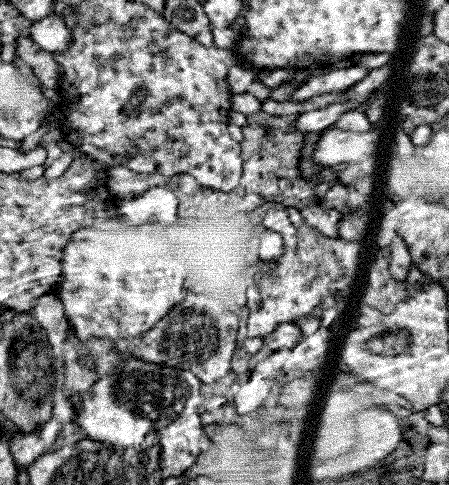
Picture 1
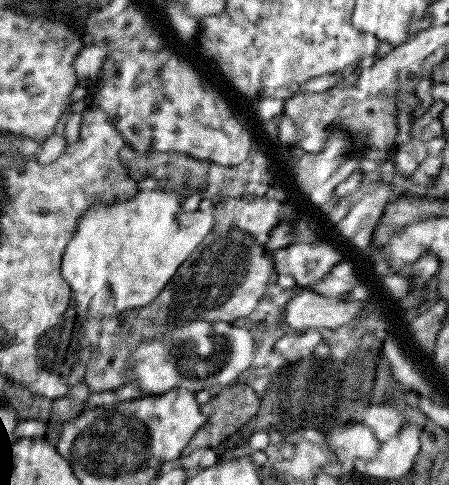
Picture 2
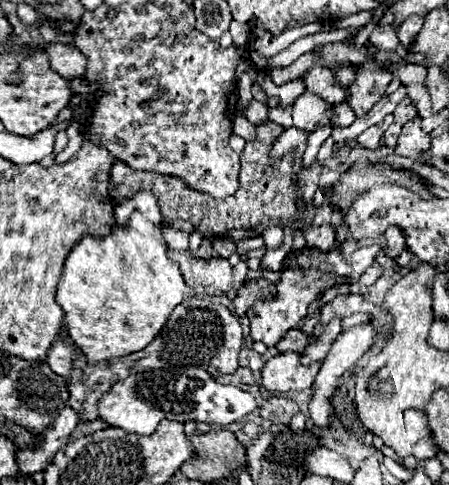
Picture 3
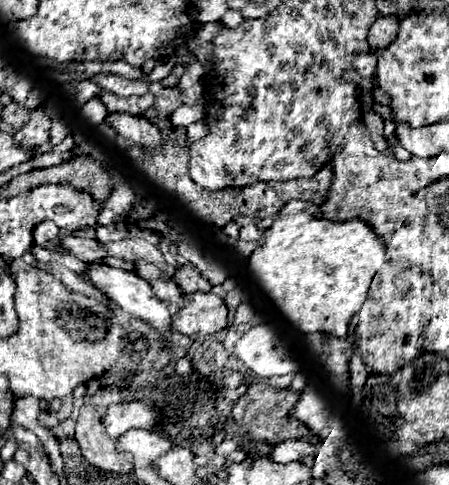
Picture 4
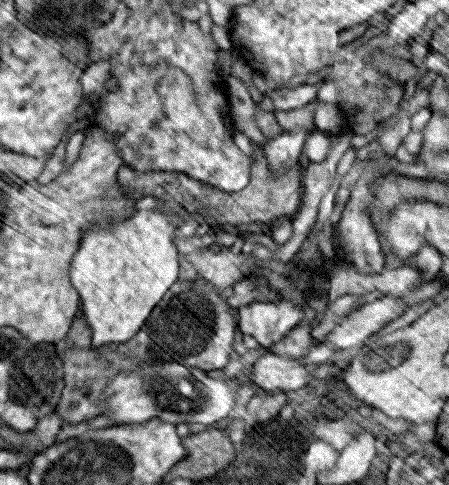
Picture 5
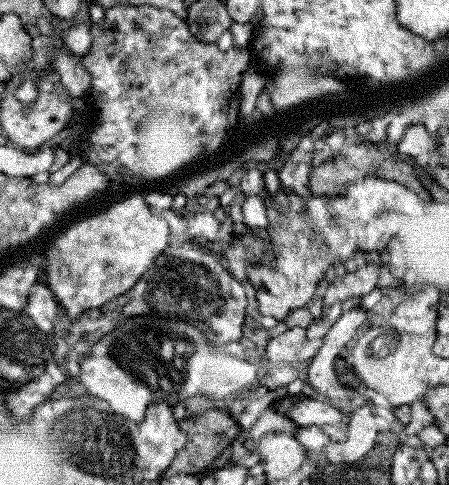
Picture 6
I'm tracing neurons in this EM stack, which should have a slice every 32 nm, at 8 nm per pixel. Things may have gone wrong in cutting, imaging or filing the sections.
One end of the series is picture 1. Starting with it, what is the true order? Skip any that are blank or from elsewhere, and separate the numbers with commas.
1, 6, 3, 4, 5, 2

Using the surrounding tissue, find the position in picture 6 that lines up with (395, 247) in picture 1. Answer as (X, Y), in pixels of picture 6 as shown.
(391, 249)

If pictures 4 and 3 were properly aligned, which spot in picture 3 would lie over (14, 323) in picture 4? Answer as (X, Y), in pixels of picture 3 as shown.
(430, 333)

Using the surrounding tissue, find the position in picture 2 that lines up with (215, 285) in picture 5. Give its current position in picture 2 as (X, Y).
(250, 232)

